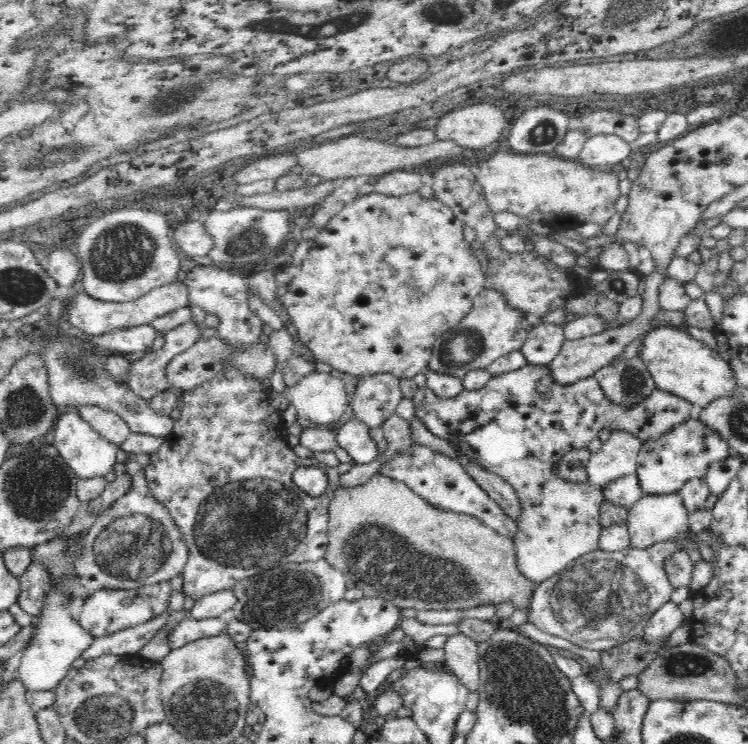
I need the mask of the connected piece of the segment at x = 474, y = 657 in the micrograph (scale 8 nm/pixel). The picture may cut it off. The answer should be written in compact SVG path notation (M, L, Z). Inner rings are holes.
M454 633L443 646L443 667L454 674L470 692L478 691L480 670L478 666L478 643L464 633Z

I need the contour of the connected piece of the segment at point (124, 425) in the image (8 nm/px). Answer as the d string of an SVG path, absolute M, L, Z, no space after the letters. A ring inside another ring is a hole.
M82 405L77 408L80 417L90 423L102 438L121 446L130 436L128 423L112 410L102 409L96 405Z

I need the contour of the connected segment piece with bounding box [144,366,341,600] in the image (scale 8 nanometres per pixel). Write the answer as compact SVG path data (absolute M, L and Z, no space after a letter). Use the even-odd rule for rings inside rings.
M233 366L232 368L224 368L212 380L183 392L181 395L183 402L181 417L173 422L172 434L164 437L162 446L156 452L149 454L149 463L144 468L148 489L156 497L156 500L169 510L170 516L175 520L185 543L188 545L188 560L181 574L183 576L183 594L184 596L190 596L194 600L198 600L211 592L232 589L239 580L247 579L259 572L274 568L278 564L303 563L325 558L329 544L328 507L334 496L334 491L341 486L339 482L341 474L338 472L337 467L328 466L328 464L318 461L314 456L308 458L298 457L292 451L292 446L278 436L278 431L286 427L283 424L282 411L276 410L270 404L267 392L268 389L262 386L260 380L244 376L243 372L238 372ZM299 466L316 466L324 470L329 481L326 491L320 496L312 497L296 486L292 476L294 470Z

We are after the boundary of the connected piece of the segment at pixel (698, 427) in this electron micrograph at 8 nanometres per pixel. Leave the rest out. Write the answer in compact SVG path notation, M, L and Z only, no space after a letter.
M697 415L688 417L662 436L641 443L637 458L637 477L648 495L678 493L679 489L694 478L705 479L712 463L730 457L730 445L720 433L704 425Z

